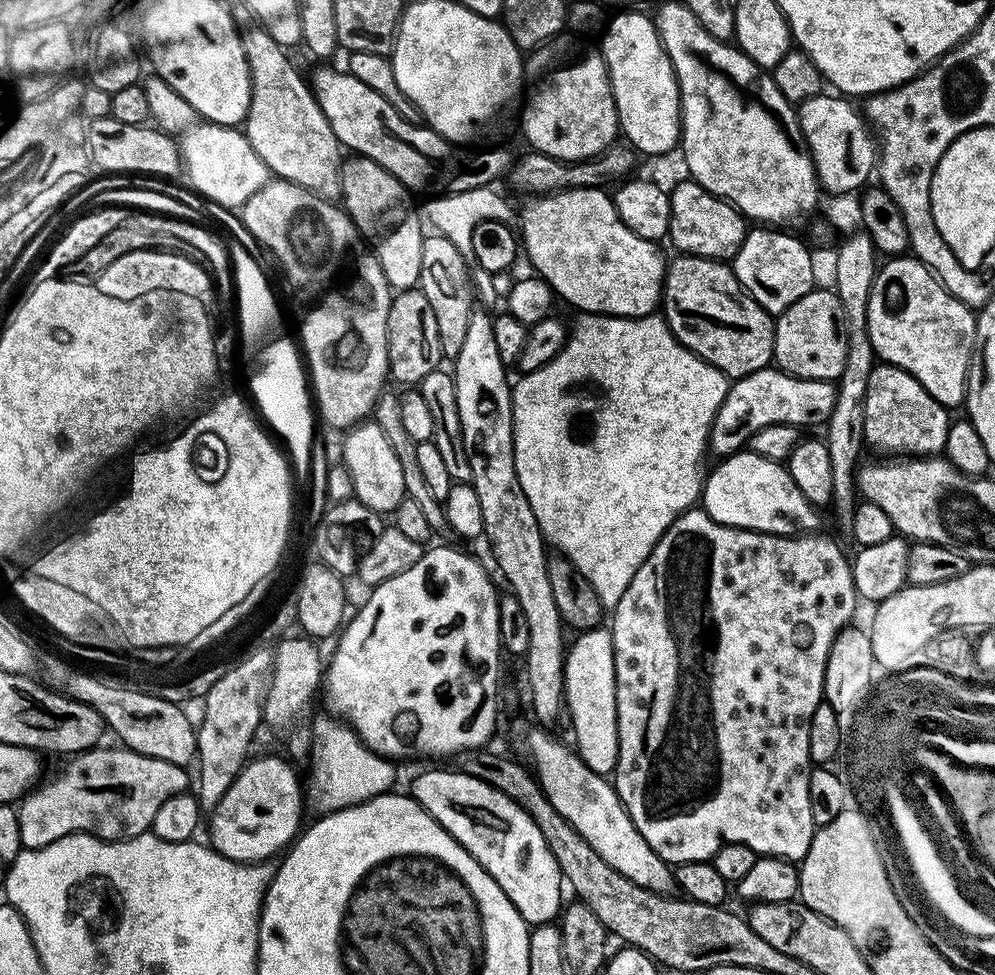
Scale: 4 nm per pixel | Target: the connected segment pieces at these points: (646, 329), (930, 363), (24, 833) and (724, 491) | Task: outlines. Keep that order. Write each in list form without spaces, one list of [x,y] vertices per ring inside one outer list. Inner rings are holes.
[[[653,312],[650,316],[593,316],[591,314],[576,314],[576,317],[569,322],[568,329],[563,329],[562,343],[559,350],[554,354],[554,358],[550,358],[550,362],[546,362],[546,366],[542,366],[542,370],[538,370],[538,374],[534,374],[534,378],[521,380],[513,387],[514,450],[518,452],[518,482],[522,486],[522,494],[526,494],[526,502],[530,502],[530,510],[534,510],[534,518],[538,518],[538,526],[542,530],[542,538],[544,539],[544,544],[549,548],[549,553],[555,559],[556,557],[560,558],[560,562],[569,572],[586,578],[586,582],[590,582],[590,586],[594,586],[594,590],[601,595],[602,602],[606,602],[610,606],[615,606],[618,602],[622,602],[622,594],[626,594],[626,586],[634,578],[634,574],[638,574],[638,566],[642,566],[642,562],[646,562],[646,558],[650,558],[650,554],[654,550],[654,546],[658,546],[662,534],[666,534],[666,530],[670,526],[674,526],[674,522],[681,514],[689,511],[691,504],[688,503],[692,500],[694,473],[700,454],[700,447],[706,434],[706,426],[710,426],[710,418],[714,414],[714,410],[718,406],[722,394],[726,394],[729,383],[730,377],[728,373],[724,372],[714,362],[710,362],[710,358],[698,354],[698,350],[694,350],[694,346],[687,344],[676,333],[676,328],[672,325],[672,319],[667,314],[664,312]]]
[[[892,254],[881,268],[872,273],[870,294],[866,294],[866,334],[872,343],[872,351],[881,360],[889,360],[894,366],[906,370],[930,398],[934,398],[942,406],[959,401],[960,383],[964,377],[964,363],[968,357],[968,347],[974,334],[973,305],[962,302],[962,298],[954,298],[950,290],[942,283],[939,276],[924,261],[914,255]],[[892,289],[897,294],[892,298]]]
[[[88,754],[83,757],[84,760],[80,764],[80,769],[73,774],[69,780],[64,780],[55,785],[51,790],[44,792],[23,809],[22,815],[19,817],[19,823],[21,826],[21,836],[24,839],[25,848],[37,848],[38,846],[46,846],[50,842],[54,842],[58,838],[63,836],[81,836],[87,840],[94,841],[95,844],[117,844],[118,842],[126,842],[127,840],[133,840],[139,836],[145,835],[150,826],[150,818],[154,818],[154,814],[166,804],[166,802],[172,799],[179,799],[188,793],[188,784],[184,781],[184,772],[179,767],[172,765],[168,761],[160,761],[154,759],[147,759],[145,757],[135,754],[123,754],[124,756],[92,756],[96,754]]]
[[[745,450],[734,454],[710,481],[710,515],[727,528],[761,528],[767,532],[798,532],[809,527],[810,509],[798,498],[787,471],[777,461]]]

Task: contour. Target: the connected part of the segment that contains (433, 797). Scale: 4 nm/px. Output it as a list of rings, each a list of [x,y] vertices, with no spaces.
[[[424,774],[416,784],[415,800],[439,822],[498,882],[501,890],[532,930],[561,923],[565,906],[561,899],[562,874],[554,854],[542,842],[538,826],[498,790],[486,786],[475,775]]]

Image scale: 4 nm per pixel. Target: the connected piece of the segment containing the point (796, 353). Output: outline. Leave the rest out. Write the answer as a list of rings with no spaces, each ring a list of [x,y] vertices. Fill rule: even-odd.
[[[823,286],[812,288],[810,294],[802,294],[798,302],[786,306],[776,316],[775,359],[794,374],[829,381],[842,366],[843,329],[842,306],[838,306],[835,291],[827,292]]]

